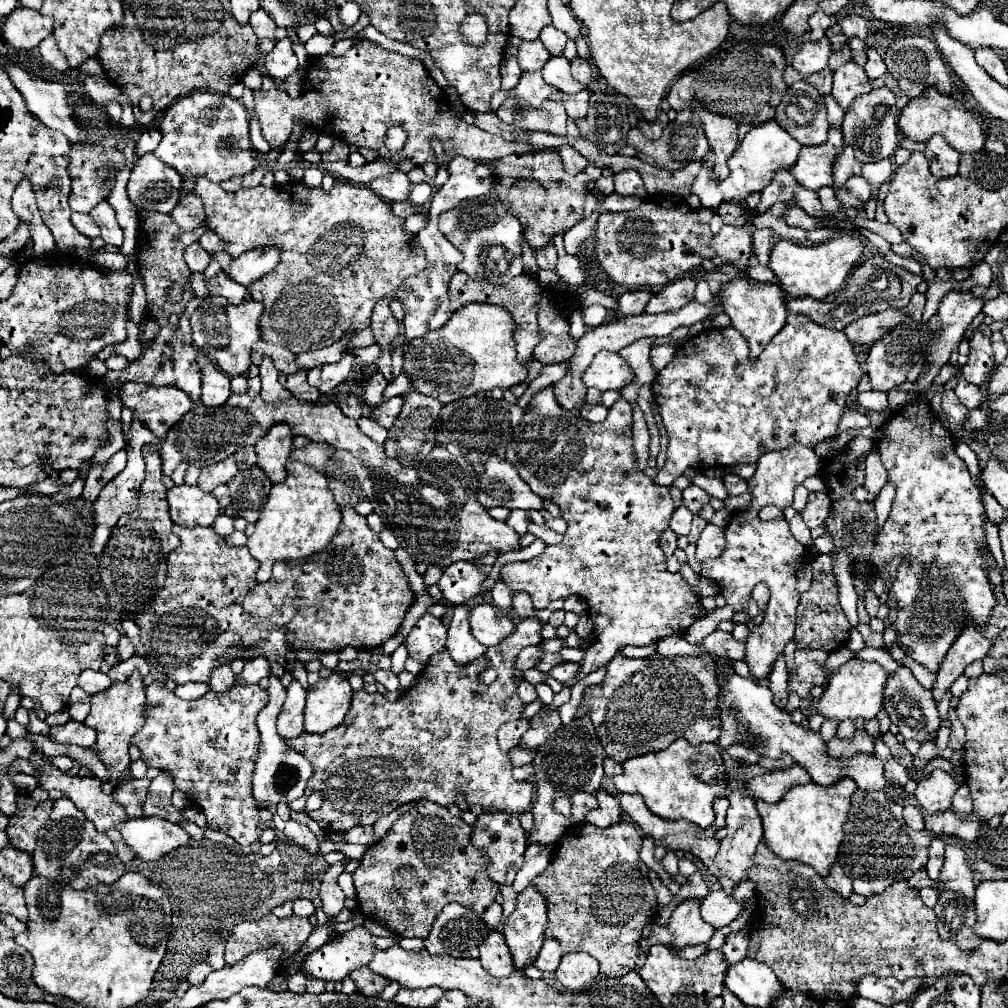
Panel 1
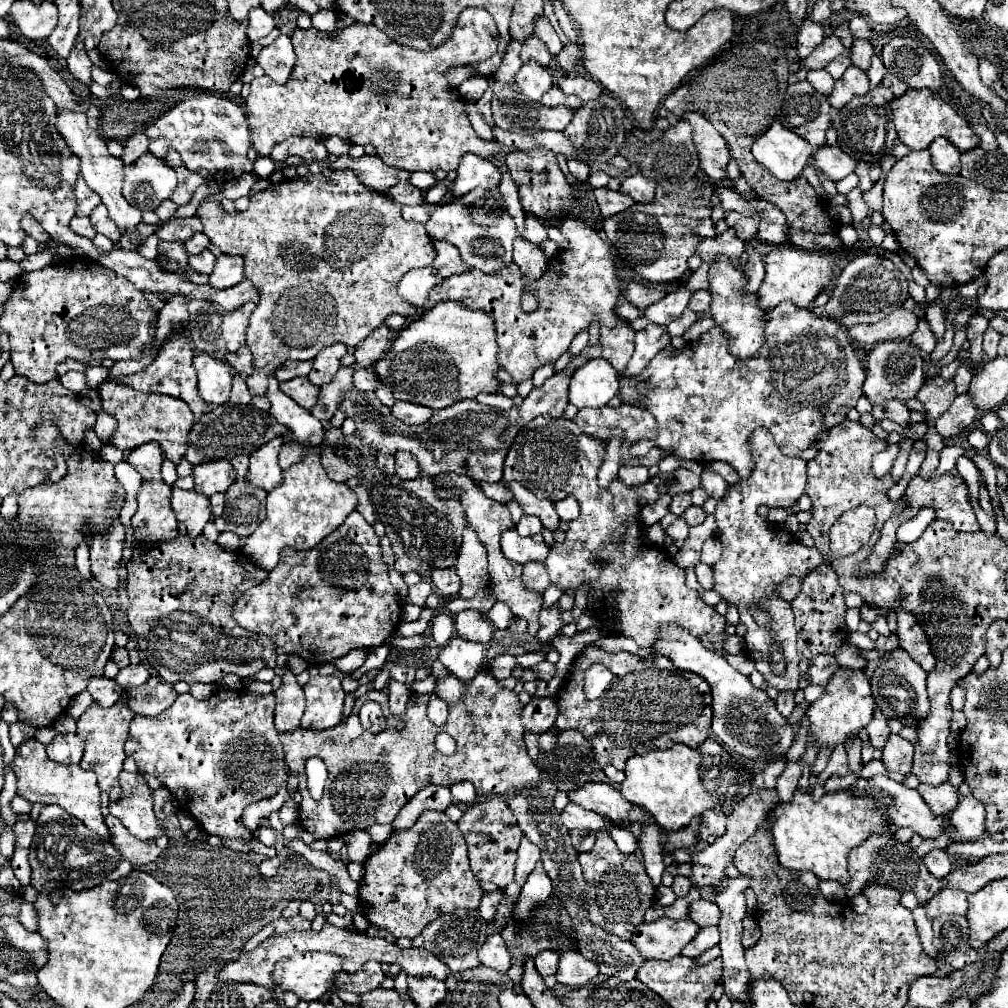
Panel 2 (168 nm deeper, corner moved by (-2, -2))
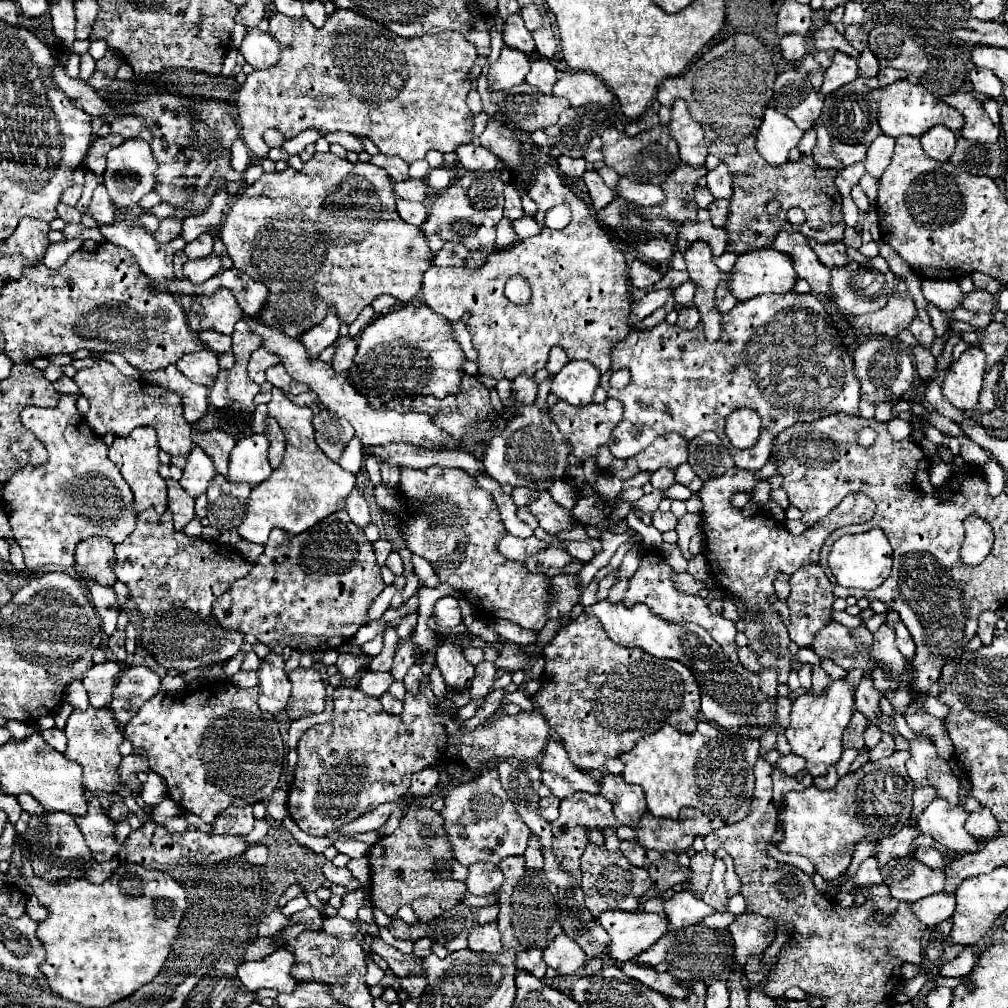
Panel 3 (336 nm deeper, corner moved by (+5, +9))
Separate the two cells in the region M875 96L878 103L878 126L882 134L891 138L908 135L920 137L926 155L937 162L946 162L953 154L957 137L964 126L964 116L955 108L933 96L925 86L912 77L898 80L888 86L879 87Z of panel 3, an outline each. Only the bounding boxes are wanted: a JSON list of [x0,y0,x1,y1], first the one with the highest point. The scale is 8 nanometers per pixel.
[[875,77,964,138],[920,126,957,162]]

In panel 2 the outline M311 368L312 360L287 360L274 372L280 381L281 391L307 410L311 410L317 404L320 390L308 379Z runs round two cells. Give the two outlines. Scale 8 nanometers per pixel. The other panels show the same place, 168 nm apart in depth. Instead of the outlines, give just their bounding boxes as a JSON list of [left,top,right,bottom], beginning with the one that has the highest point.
[[274,360,312,382],[280,376,320,410]]

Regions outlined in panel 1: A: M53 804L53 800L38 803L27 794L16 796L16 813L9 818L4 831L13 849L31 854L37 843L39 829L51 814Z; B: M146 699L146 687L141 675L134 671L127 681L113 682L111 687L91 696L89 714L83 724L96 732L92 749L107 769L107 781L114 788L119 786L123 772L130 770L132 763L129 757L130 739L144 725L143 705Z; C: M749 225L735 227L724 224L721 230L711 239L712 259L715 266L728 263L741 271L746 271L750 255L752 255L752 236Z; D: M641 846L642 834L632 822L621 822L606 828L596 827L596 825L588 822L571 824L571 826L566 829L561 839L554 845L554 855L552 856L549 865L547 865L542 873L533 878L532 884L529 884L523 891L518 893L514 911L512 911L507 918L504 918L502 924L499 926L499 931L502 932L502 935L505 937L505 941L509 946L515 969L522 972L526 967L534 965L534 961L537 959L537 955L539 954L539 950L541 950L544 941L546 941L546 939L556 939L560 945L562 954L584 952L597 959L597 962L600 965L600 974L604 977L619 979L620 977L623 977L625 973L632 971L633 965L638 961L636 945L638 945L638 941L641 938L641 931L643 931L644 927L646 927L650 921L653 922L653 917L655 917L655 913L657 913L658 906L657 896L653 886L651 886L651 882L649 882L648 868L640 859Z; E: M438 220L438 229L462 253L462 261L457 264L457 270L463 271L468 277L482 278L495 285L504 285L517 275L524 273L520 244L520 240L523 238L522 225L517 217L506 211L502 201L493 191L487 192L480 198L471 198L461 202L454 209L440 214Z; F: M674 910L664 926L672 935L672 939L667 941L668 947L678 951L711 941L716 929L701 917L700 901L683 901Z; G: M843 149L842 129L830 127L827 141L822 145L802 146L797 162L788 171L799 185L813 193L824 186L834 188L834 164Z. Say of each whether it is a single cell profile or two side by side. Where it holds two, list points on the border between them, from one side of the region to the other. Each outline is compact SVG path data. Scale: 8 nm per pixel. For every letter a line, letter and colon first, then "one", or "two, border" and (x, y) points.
A: one
B: one
C: one
D: two, border (531, 884), (540, 891), (546, 900), (547, 921), (543, 932), (546, 938)
E: one
F: one
G: one

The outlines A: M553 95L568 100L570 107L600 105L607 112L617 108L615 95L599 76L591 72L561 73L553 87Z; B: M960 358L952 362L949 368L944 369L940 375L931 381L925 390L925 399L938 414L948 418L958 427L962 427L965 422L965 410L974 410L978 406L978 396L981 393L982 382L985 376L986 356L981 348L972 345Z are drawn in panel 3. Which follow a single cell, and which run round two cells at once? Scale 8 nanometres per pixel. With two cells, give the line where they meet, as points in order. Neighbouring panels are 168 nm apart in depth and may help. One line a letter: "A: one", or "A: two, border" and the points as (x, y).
A: one
B: two, border (947, 369), (940, 384), (941, 394), (956, 407), (963, 410)

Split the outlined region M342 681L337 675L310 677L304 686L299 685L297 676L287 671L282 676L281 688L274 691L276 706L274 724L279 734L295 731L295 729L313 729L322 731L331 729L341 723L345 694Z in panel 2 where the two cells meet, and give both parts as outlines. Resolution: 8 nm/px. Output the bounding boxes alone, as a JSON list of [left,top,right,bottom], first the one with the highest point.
[[274,670,306,734],[300,674,346,731]]

